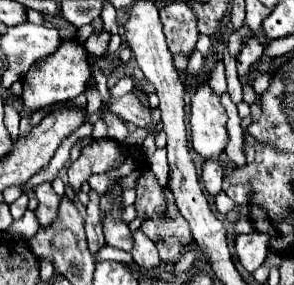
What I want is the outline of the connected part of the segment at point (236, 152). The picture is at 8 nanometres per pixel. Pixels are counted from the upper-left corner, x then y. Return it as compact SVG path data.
M226 92L221 95L221 102L226 110L227 121L227 134L229 134L229 142L225 146L225 154L227 158L237 164L237 166L243 166L245 164L245 156L243 156L243 129L241 128L241 118L239 118L238 109Z

